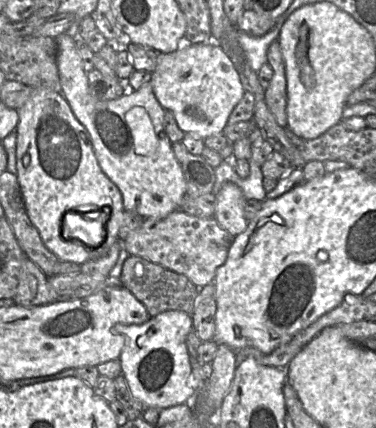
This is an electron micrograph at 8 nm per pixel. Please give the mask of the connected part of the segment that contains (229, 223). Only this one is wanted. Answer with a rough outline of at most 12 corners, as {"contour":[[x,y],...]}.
{"contour":[[225,183],[215,198],[215,219],[236,237],[249,222],[241,188]]}

